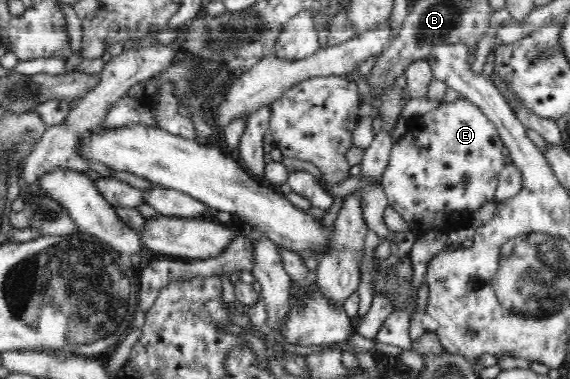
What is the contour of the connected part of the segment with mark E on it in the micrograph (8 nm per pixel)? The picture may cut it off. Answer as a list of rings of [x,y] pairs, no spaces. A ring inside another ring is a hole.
[[[468,98],[441,102],[438,107],[407,122],[408,136],[400,138],[391,149],[388,165],[380,181],[387,202],[402,215],[416,239],[424,229],[437,228],[448,234],[470,224],[472,213],[494,200],[500,170],[504,162],[504,144],[496,126],[482,109]]]

